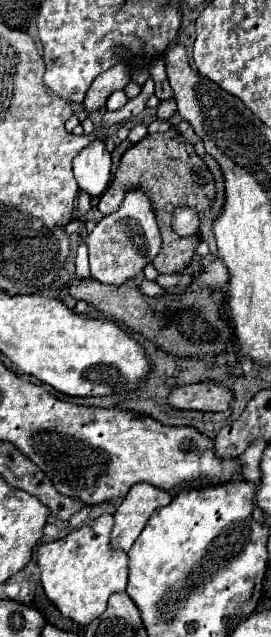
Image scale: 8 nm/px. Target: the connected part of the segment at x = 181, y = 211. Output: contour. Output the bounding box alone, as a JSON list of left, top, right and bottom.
[172,207,200,237]

